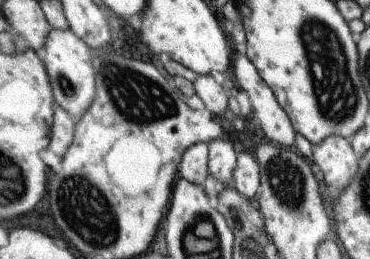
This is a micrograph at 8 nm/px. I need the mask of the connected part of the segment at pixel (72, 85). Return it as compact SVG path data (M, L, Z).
M70 27L66 30L52 28L44 49L41 49L41 55L52 80L56 103L64 107L77 119L87 115L93 103L95 103L97 93L96 71L92 62L95 55L93 49Z

